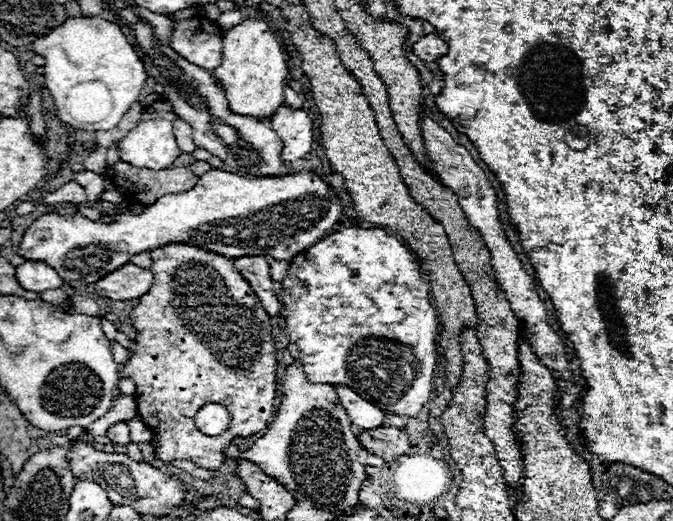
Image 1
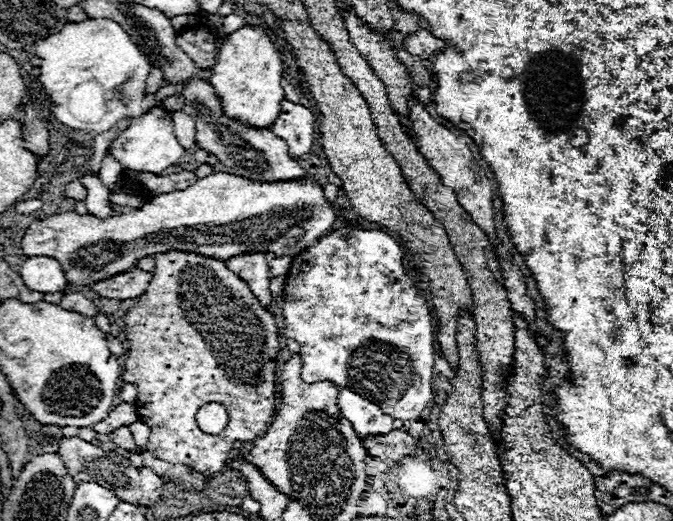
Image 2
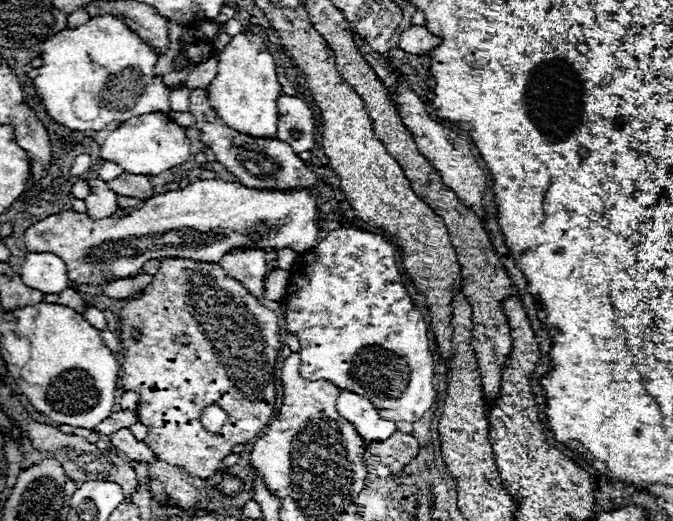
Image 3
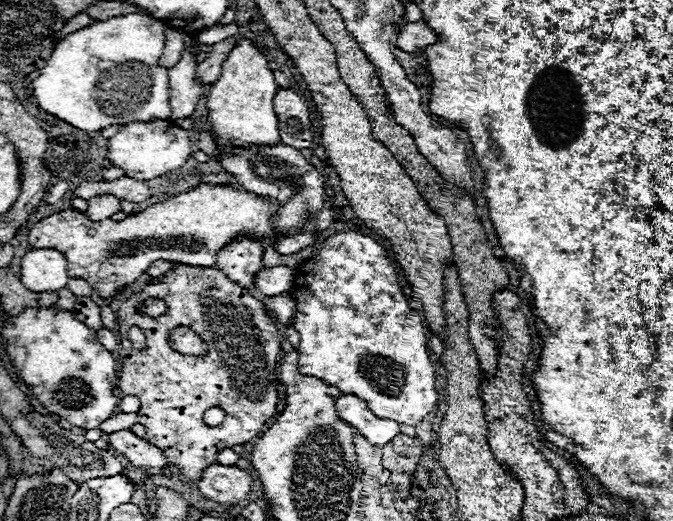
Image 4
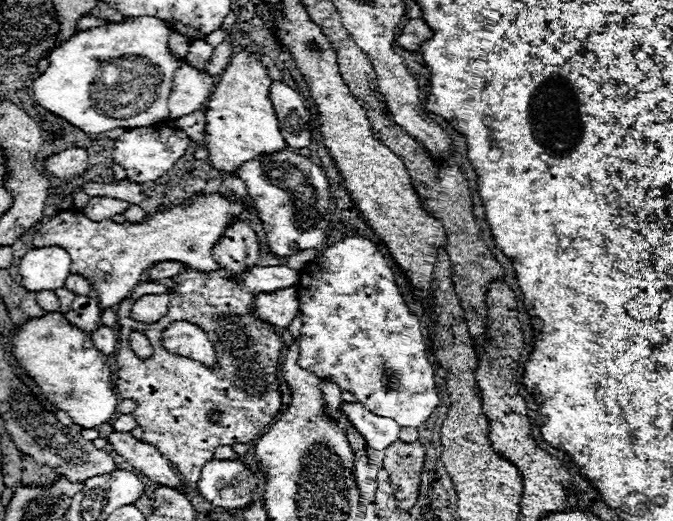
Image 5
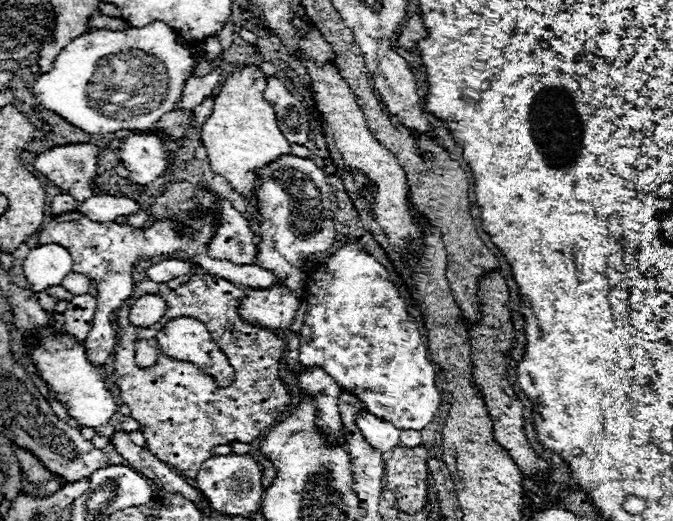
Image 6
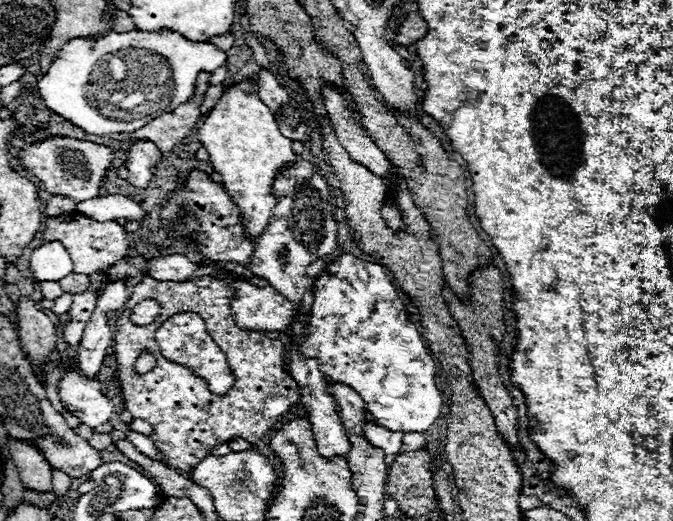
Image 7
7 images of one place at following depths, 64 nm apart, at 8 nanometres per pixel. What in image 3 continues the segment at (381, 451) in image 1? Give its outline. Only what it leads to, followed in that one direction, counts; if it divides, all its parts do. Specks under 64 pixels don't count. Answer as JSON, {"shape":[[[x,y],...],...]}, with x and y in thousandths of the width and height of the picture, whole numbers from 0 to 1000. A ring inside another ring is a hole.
{"shape":[[[585,829],[571,848],[547,848],[547,868],[562,875],[568,891],[579,894],[582,910],[591,910],[591,902],[597,902],[597,894],[603,894],[621,871],[621,864],[624,856],[618,841],[600,829]]]}

